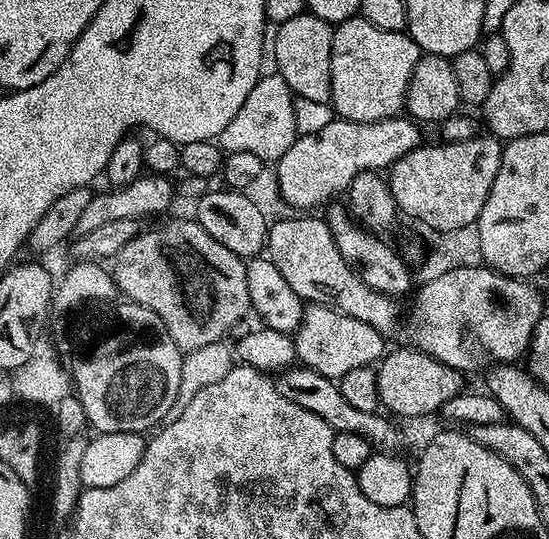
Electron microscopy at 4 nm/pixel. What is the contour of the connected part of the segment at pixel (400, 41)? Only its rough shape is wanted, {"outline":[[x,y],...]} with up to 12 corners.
{"outline":[[364,17],[334,26],[330,104],[400,116],[421,56]]}

